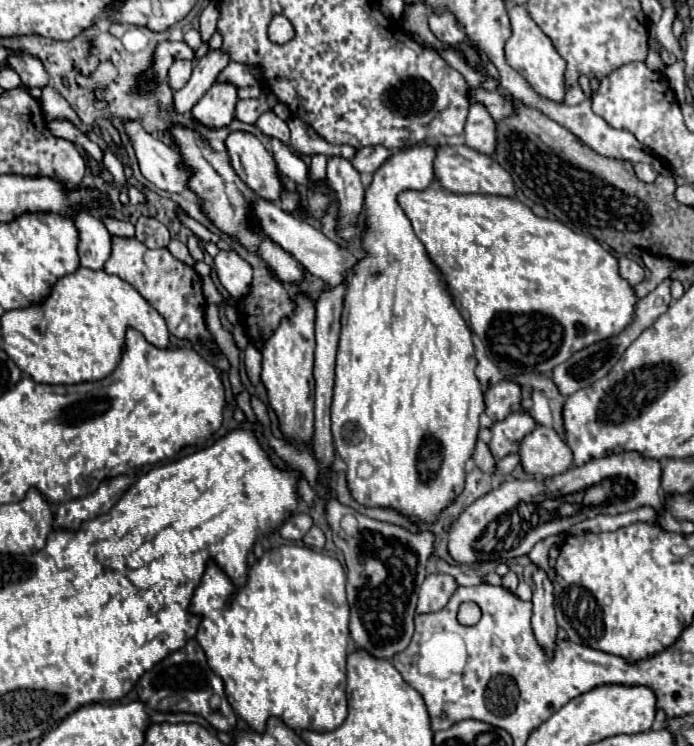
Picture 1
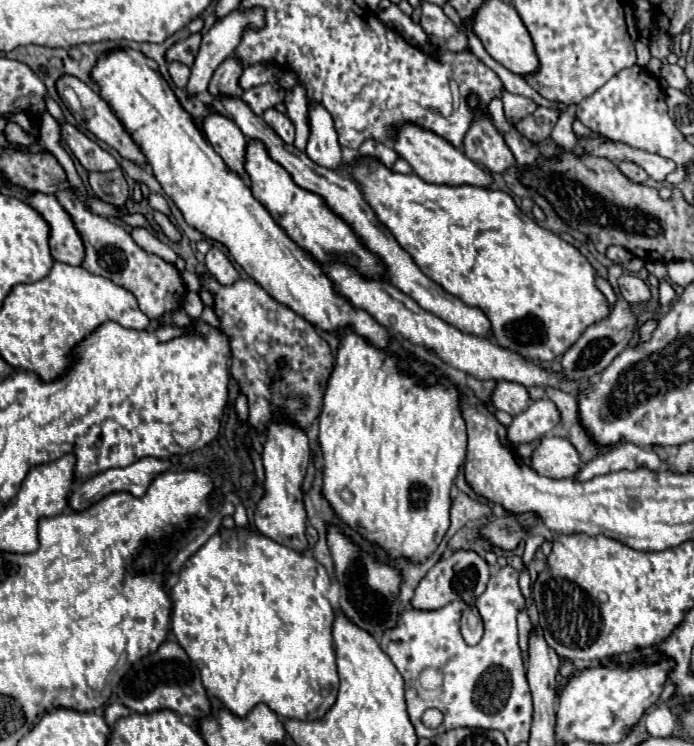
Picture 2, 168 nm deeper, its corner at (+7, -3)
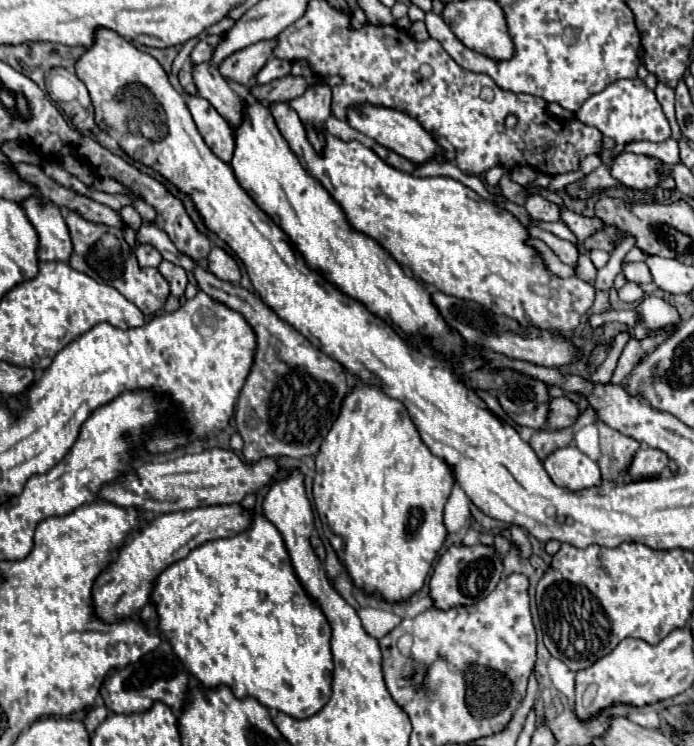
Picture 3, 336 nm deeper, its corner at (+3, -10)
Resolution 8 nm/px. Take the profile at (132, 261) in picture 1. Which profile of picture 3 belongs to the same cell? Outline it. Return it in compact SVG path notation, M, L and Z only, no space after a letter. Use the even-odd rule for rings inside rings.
M76 212L66 214L66 224L70 228L70 236L72 236L72 244L74 244L74 254L70 260L70 266L74 270L88 274L98 284L106 284L106 286L116 288L130 302L134 302L142 310L142 314L146 314L146 316L152 316L164 308L166 298L170 296L168 280L160 274L158 268L142 268L138 264L132 248L124 240L124 234L120 230L100 226L94 222L86 222Z

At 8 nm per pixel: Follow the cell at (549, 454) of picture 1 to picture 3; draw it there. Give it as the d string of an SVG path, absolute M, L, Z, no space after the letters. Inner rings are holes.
M564 446L554 450L544 468L556 486L568 490L584 490L600 484L600 468L594 460L582 454L576 446Z

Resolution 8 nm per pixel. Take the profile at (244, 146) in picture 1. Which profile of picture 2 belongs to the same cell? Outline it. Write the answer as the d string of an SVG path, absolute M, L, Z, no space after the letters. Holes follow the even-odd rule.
M210 113L202 119L202 129L214 151L224 159L224 163L242 179L246 179L244 155L248 139L242 135L238 125L220 113Z

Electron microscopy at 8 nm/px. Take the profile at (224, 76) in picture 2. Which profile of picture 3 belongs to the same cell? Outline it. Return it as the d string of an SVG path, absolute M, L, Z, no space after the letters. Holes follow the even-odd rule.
M264 40L260 44L252 44L240 52L234 52L232 56L228 56L222 62L222 66L218 66L218 70L230 82L240 82L240 84L248 82L266 64L274 46L276 46L276 40Z

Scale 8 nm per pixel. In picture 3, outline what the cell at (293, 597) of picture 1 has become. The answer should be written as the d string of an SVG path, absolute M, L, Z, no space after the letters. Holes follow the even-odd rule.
M256 512L252 516L252 526L236 536L230 538L220 538L220 540L212 540L206 542L198 548L194 548L184 560L168 566L156 580L152 596L158 608L158 616L160 616L160 632L170 640L176 656L180 656L182 664L194 672L194 676L206 686L206 688L218 688L218 686L228 686L236 698L244 700L248 696L260 700L260 704L264 704L270 710L278 710L284 712L296 720L304 720L310 718L314 714L318 714L330 700L332 696L332 672L334 672L334 662L332 662L332 652L330 652L330 636L332 636L332 628L324 616L324 612L320 610L320 606L316 604L316 600L304 590L304 586L300 584L292 564L290 564L290 554L286 550L286 544L280 536L280 532L260 514Z

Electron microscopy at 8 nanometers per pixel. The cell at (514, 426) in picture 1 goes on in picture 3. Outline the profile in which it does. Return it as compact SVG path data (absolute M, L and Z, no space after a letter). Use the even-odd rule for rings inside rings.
M560 396L550 402L546 428L548 430L570 428L576 422L576 418L578 418L578 406L572 400L568 400L566 396Z

